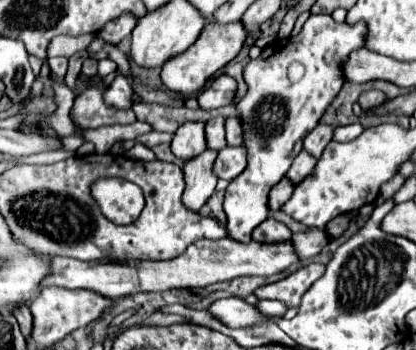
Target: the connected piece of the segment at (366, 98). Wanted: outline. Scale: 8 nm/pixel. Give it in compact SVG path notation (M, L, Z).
M379 89L365 91L365 93L361 93L361 97L359 97L359 105L361 105L361 109L363 109L363 111L369 111L369 109L373 109L373 107L381 105L383 101L385 101L385 93L383 93L383 91L379 91Z

